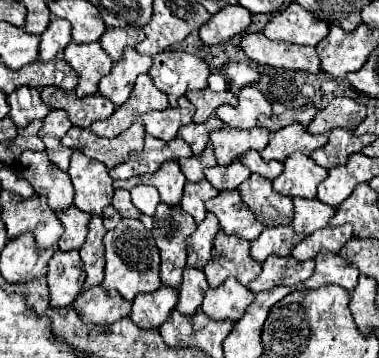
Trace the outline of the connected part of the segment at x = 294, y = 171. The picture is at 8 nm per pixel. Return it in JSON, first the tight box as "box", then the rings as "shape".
{"box":[272,152,328,198],"shape":[[[296,152],[284,162],[284,172],[272,184],[276,192],[290,198],[316,198],[316,188],[320,182],[324,182],[326,176],[328,172],[322,166],[318,166],[312,158]]]}

